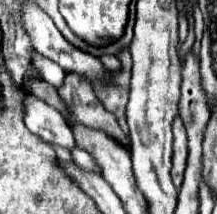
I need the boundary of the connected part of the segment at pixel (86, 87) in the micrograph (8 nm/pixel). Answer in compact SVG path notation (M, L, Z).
M66 74L66 82L58 92L70 106L76 122L110 134L110 138L122 142L122 146L130 150L130 136L120 128L118 120L114 120L114 114L102 108L102 102L98 100L98 96L94 96L90 82L78 78L76 74Z

